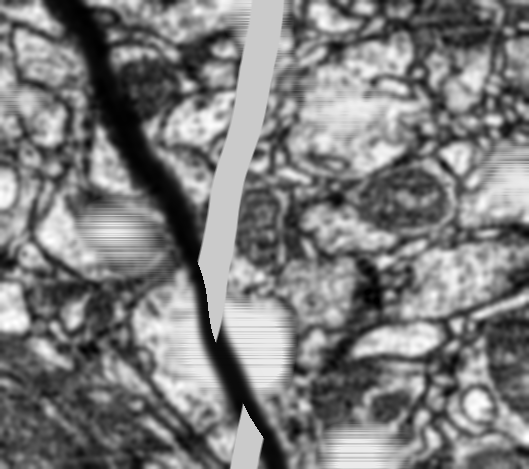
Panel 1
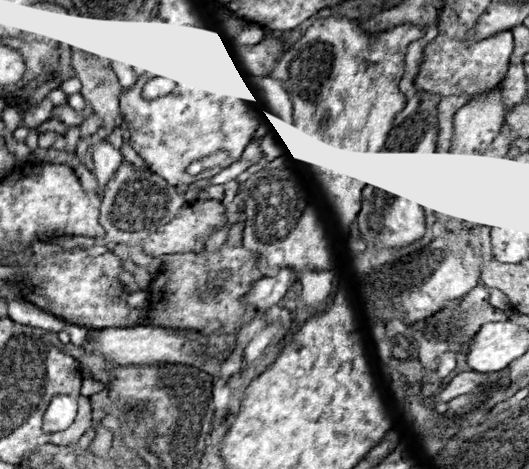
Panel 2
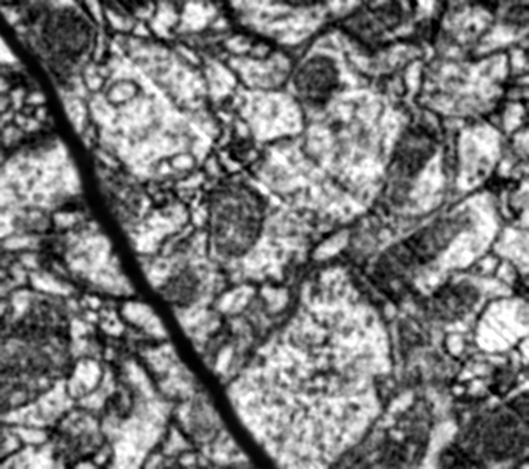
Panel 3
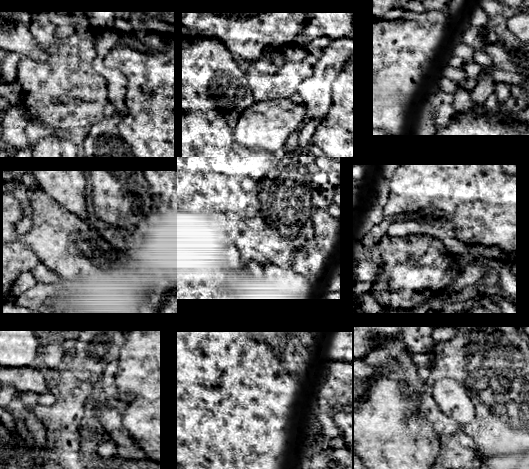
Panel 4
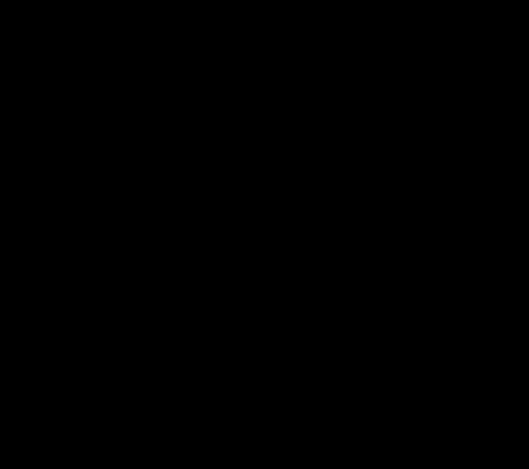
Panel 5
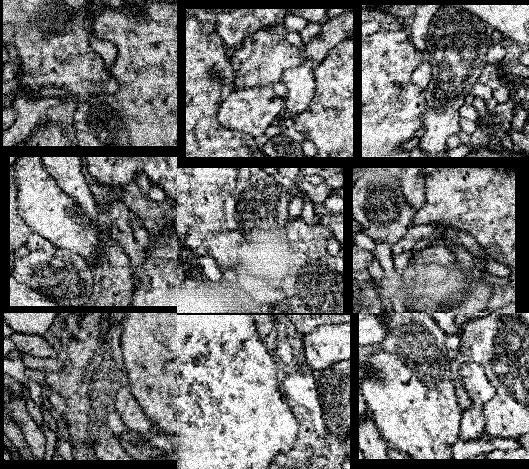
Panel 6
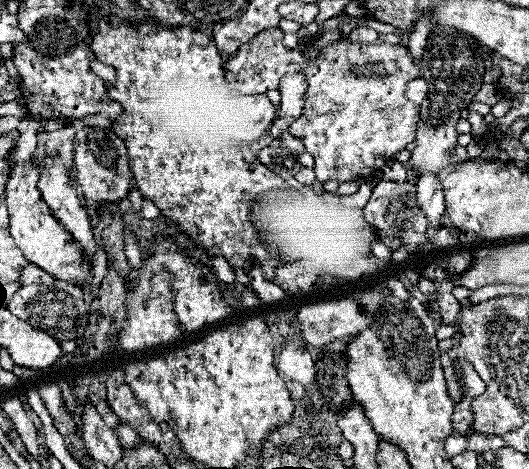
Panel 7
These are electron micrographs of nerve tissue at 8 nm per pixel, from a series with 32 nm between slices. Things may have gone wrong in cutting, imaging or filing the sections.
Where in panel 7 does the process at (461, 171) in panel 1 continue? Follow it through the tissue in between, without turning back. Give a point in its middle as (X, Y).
(429, 190)

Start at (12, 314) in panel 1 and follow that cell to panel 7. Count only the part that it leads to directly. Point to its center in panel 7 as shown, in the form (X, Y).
(29, 348)

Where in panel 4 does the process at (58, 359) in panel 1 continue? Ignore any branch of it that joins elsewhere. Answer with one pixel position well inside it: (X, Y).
(27, 379)

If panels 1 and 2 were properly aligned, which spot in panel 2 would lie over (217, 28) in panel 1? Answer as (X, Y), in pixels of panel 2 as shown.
(255, 15)

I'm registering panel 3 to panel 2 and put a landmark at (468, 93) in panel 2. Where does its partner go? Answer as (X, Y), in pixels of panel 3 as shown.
(469, 115)

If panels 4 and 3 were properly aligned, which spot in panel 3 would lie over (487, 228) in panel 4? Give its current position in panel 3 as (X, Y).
(20, 218)

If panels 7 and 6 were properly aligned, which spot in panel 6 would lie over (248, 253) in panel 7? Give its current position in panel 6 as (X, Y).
(234, 248)

